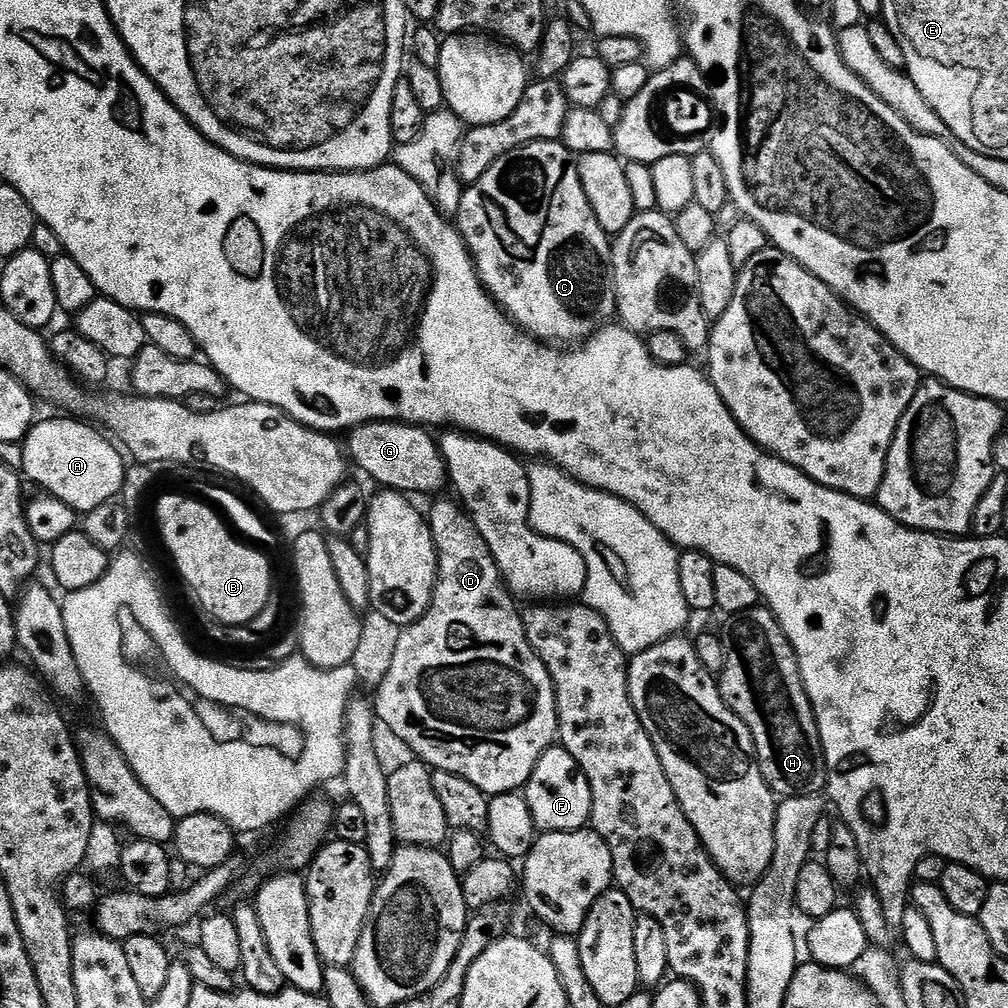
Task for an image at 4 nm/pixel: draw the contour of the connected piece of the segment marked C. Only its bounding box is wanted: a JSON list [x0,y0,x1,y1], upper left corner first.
[458,140,617,346]

